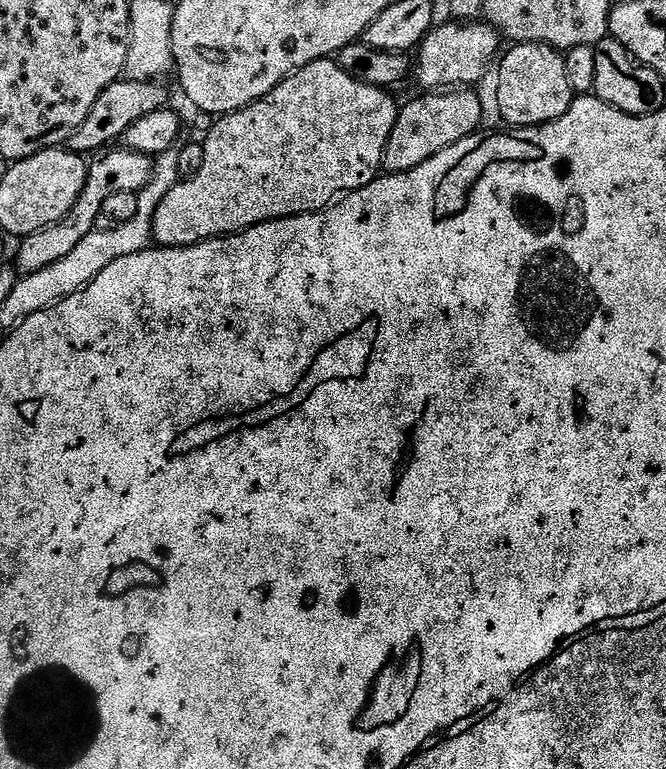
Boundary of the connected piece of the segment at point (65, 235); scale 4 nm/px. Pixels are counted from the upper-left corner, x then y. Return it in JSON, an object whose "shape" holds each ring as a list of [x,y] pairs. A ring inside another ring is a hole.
{"shape":[[[125,146],[101,151],[89,163],[88,181],[83,194],[63,220],[19,241],[20,257],[14,260],[15,267],[21,273],[27,274],[50,266],[50,262],[58,262],[58,258],[66,258],[66,254],[70,254],[70,250],[74,250],[74,246],[78,246],[78,242],[82,242],[82,238],[86,238],[86,234],[90,234],[97,227],[96,219],[99,221],[102,216],[102,202],[106,202],[106,198],[110,198],[110,194],[115,192],[139,193],[140,189],[145,188],[151,180],[152,166],[153,157]]]}

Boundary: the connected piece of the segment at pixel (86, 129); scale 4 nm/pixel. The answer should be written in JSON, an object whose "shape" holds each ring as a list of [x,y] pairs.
{"shape":[[[121,78],[115,80],[94,102],[86,122],[72,132],[72,137],[66,141],[67,147],[73,152],[81,154],[99,153],[109,146],[115,145],[130,130],[130,126],[146,114],[151,114],[169,103],[168,88],[160,80],[134,80]]]}

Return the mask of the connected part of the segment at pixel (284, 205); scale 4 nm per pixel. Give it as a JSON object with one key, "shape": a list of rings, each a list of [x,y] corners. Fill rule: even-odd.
{"shape":[[[329,58],[310,62],[305,68],[299,68],[297,72],[286,77],[277,88],[270,90],[270,94],[266,94],[261,100],[255,100],[253,104],[242,110],[219,117],[213,123],[216,125],[213,126],[208,140],[203,141],[205,157],[202,168],[193,176],[181,179],[170,190],[170,194],[166,194],[166,198],[162,198],[152,223],[153,241],[161,248],[185,248],[191,244],[201,244],[204,240],[211,240],[218,236],[230,236],[234,232],[242,232],[245,228],[253,228],[255,224],[261,224],[267,220],[301,216],[304,212],[320,212],[337,198],[366,186],[370,181],[375,180],[381,171],[386,142],[390,138],[390,130],[394,130],[398,104],[395,104],[388,95],[389,93],[385,89],[366,82],[358,82],[358,78],[346,74],[346,70],[342,70],[335,59]]]}

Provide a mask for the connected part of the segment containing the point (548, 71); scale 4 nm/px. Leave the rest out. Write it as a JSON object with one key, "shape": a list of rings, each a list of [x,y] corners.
{"shape":[[[518,43],[509,48],[512,49],[499,57],[500,77],[496,80],[496,104],[500,107],[501,118],[508,123],[505,125],[519,130],[562,118],[562,114],[570,110],[574,93],[566,79],[566,62],[561,49],[551,48],[549,44]]]}

